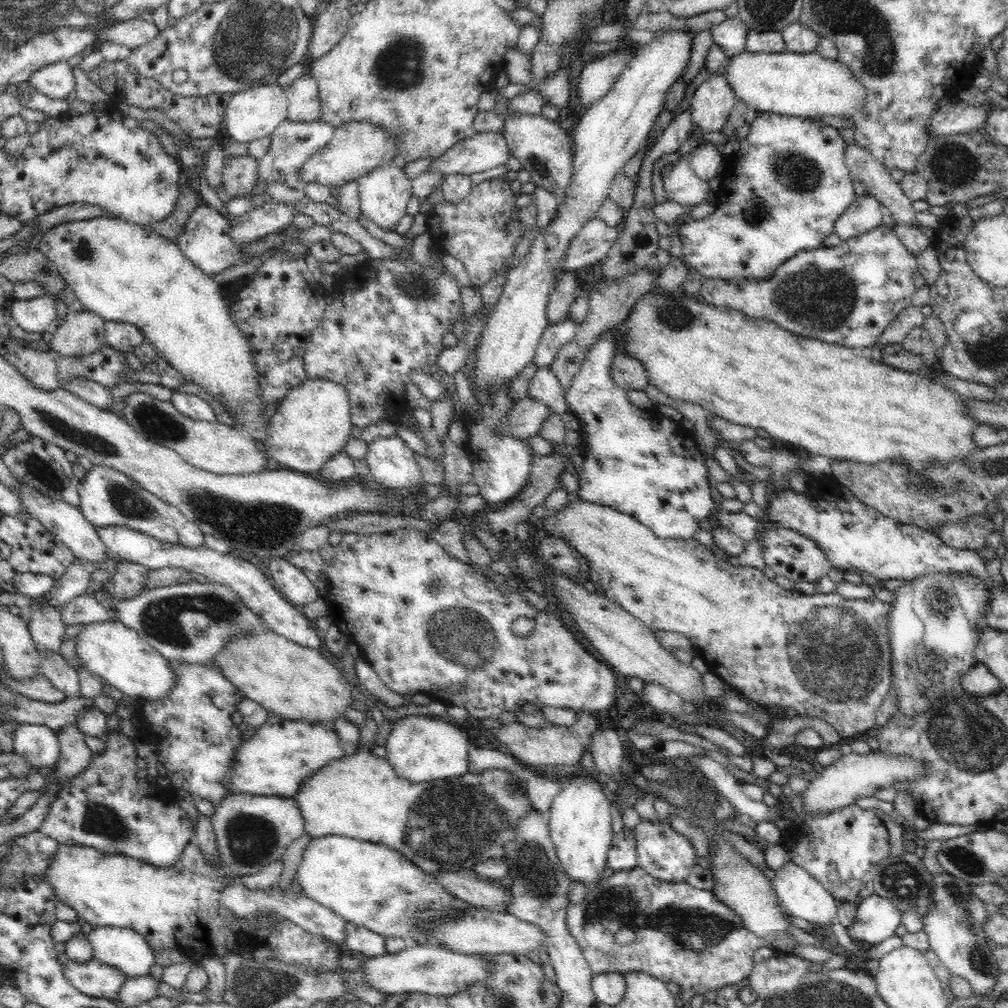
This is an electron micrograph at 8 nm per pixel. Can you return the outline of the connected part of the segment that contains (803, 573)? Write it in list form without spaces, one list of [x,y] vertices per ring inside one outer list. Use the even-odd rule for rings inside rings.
[[[773,528],[760,534],[760,547],[762,547],[762,558],[768,568],[771,568],[777,575],[786,576],[792,582],[806,580],[816,583],[822,576],[828,576],[828,572],[833,566],[826,558],[826,555],[814,540],[806,536],[784,528]]]

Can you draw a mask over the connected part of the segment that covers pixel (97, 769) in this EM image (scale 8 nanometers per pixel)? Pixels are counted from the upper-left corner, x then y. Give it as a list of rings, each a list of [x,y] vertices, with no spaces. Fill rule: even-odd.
[[[117,729],[104,742],[106,750],[102,754],[93,754],[88,767],[60,788],[58,798],[50,802],[52,808],[48,816],[44,816],[36,831],[53,838],[57,843],[83,844],[98,851],[126,855],[160,868],[172,867],[181,860],[186,844],[192,842],[195,833],[192,820],[170,794],[161,790],[151,778],[136,779],[138,753],[131,737]]]

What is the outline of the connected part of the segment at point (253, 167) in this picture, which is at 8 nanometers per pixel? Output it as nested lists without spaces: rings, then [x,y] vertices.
[[[228,155],[223,166],[223,186],[228,195],[246,196],[258,178],[258,159],[250,155]]]

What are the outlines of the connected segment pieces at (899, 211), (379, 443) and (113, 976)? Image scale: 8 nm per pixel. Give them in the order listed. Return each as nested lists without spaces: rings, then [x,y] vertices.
[[[855,142],[844,147],[845,163],[852,180],[861,182],[866,192],[877,198],[885,212],[890,213],[896,225],[914,225],[915,210],[898,182],[890,176],[872,153]]]
[[[398,435],[377,437],[369,444],[365,460],[370,467],[369,474],[381,488],[410,487],[418,491],[424,480],[415,454]]]
[[[92,958],[86,963],[66,962],[62,973],[68,983],[85,996],[115,1000],[128,977],[118,969]]]

